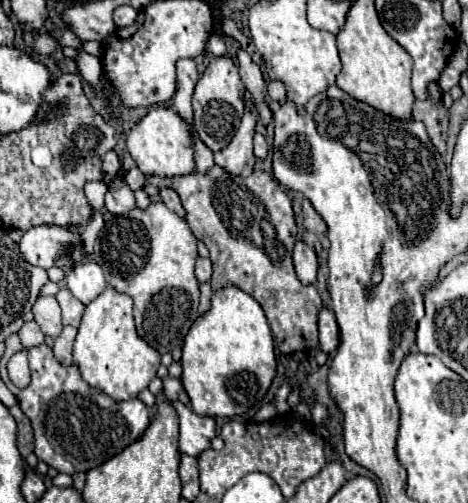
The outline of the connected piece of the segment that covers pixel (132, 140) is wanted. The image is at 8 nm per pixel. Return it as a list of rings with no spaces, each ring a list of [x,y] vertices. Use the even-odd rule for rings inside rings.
[[[164,105],[150,107],[148,113],[126,133],[126,145],[138,169],[146,175],[178,177],[192,173],[196,169],[194,139],[190,125],[172,107],[164,107]]]

